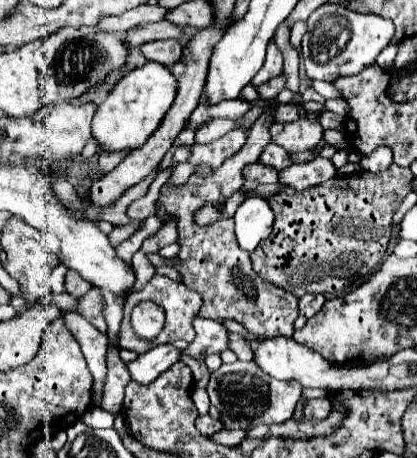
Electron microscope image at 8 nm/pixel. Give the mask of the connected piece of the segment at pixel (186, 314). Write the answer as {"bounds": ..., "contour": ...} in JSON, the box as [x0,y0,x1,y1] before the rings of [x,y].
{"bounds":[118,274,202,350],"contour":[[[156,274],[142,290],[132,292],[126,299],[123,308],[122,326],[120,326],[120,336],[118,336],[118,338],[120,338],[120,340],[118,340],[120,348],[132,350],[132,344],[140,344],[142,348],[146,346],[146,342],[140,340],[140,338],[134,334],[130,323],[132,309],[141,301],[152,301],[165,310],[166,320],[164,330],[162,330],[162,334],[160,334],[160,340],[162,340],[162,342],[174,342],[174,340],[178,340],[178,338],[180,338],[180,340],[186,340],[186,342],[194,340],[196,334],[194,328],[192,328],[192,318],[194,318],[194,314],[200,310],[202,296],[200,296],[198,292],[186,288],[186,286],[180,284],[180,282],[174,282],[174,280],[166,278],[166,276],[158,276],[158,274]]]}

